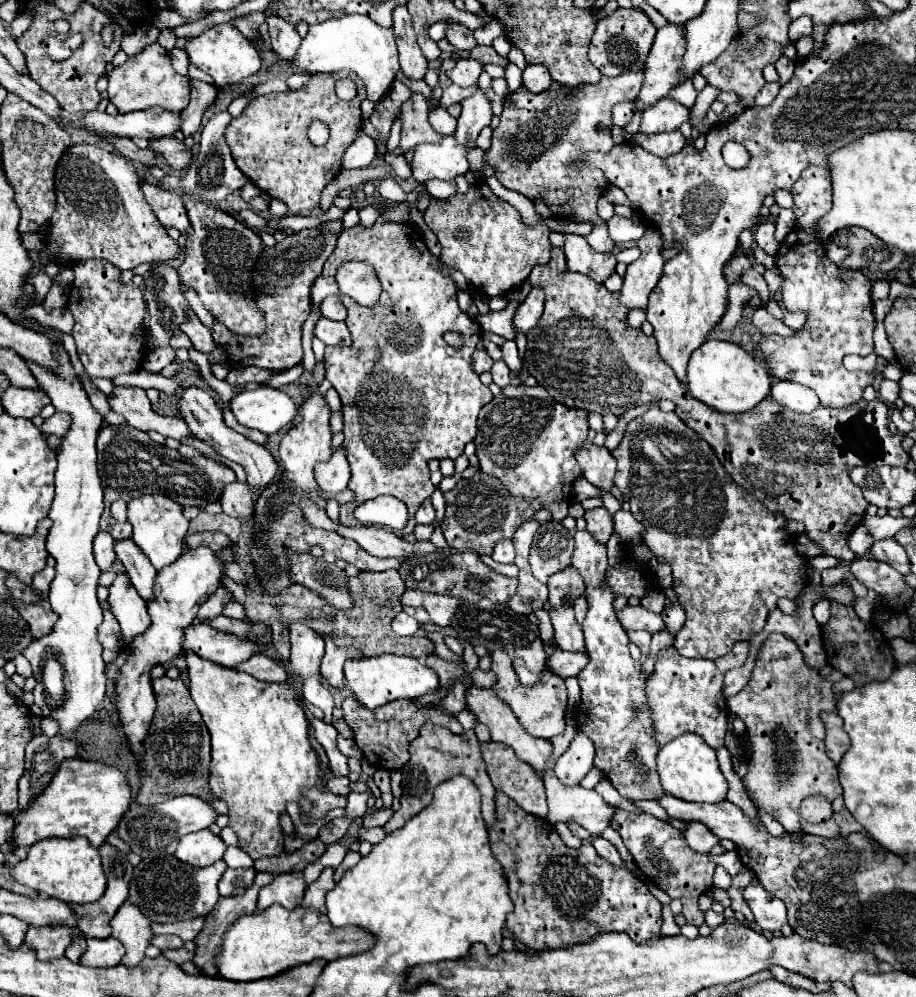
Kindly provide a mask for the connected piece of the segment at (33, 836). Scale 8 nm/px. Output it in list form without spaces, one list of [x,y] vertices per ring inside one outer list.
[[[66,759],[56,775],[52,777],[48,789],[24,813],[12,815],[12,843],[16,847],[30,847],[46,837],[76,837],[82,835],[92,847],[100,847],[106,837],[114,831],[120,817],[128,811],[130,787],[126,777],[116,769],[102,763],[92,763],[84,759]]]

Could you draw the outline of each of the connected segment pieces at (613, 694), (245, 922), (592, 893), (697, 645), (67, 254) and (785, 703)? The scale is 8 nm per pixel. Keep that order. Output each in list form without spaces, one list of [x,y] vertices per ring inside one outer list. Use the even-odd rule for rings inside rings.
[[[576,531],[572,565],[578,569],[578,573],[584,577],[584,583],[588,585],[588,613],[582,623],[582,631],[590,663],[578,675],[581,688],[578,709],[584,713],[580,715],[584,717],[580,731],[586,733],[596,745],[594,767],[604,771],[604,775],[622,797],[630,801],[656,801],[656,797],[664,795],[664,789],[658,781],[656,769],[656,755],[660,747],[652,737],[652,717],[644,693],[646,675],[640,661],[634,661],[630,657],[630,639],[612,609],[614,597],[612,593],[608,593],[608,589],[604,589],[604,573],[608,569],[606,545],[596,543],[586,531]]]
[[[272,905],[260,915],[244,915],[228,929],[222,953],[216,957],[218,973],[230,981],[256,981],[284,973],[296,965],[304,965],[314,959],[342,959],[362,951],[368,951],[376,943],[376,937],[366,929],[334,927],[324,913],[310,907],[296,907],[292,911]]]
[[[496,793],[496,821],[488,827],[490,845],[496,859],[502,863],[504,873],[508,877],[510,897],[514,901],[514,911],[508,915],[506,927],[514,933],[514,937],[530,949],[568,949],[572,945],[580,945],[590,941],[598,933],[606,931],[622,931],[628,933],[636,943],[644,943],[652,937],[660,935],[662,927],[662,905],[648,891],[648,887],[634,877],[624,867],[614,867],[610,861],[602,859],[592,843],[582,843],[578,849],[566,847],[552,823],[540,817],[532,817],[516,801],[512,801],[506,793]]]
[[[652,405],[644,415],[636,417],[634,421],[628,423],[628,429],[626,429],[626,435],[624,439],[618,443],[616,449],[610,451],[612,457],[616,459],[616,475],[614,475],[614,485],[626,493],[630,497],[630,513],[644,525],[642,529],[642,539],[644,539],[644,545],[656,555],[656,557],[662,557],[674,571],[674,591],[678,595],[678,601],[680,605],[684,607],[686,611],[686,623],[684,627],[676,633],[676,641],[674,641],[674,647],[678,649],[680,655],[684,657],[690,657],[690,659],[720,659],[724,657],[726,653],[732,651],[734,643],[738,641],[750,641],[752,635],[760,633],[764,629],[764,623],[766,623],[766,617],[772,609],[776,609],[776,601],[780,597],[788,597],[788,599],[796,599],[800,589],[808,583],[808,573],[806,573],[806,561],[802,555],[798,555],[796,551],[796,545],[794,545],[794,537],[786,531],[786,523],[788,519],[782,515],[782,513],[772,513],[768,511],[760,501],[756,501],[756,497],[752,497],[750,493],[746,493],[744,487],[736,485],[732,481],[732,477],[726,473],[726,469],[722,467],[722,463],[718,461],[714,449],[698,435],[694,433],[676,413],[664,413],[660,411],[658,405]],[[674,457],[696,457],[696,461],[674,461]]]
[[[72,145],[60,159],[56,169],[56,197],[58,205],[52,215],[48,249],[60,261],[84,261],[84,259],[108,259],[120,269],[134,269],[140,263],[158,263],[176,259],[182,251],[178,241],[174,241],[160,221],[152,215],[152,207],[144,201],[142,189],[138,185],[136,169],[132,161],[122,155],[108,153],[96,145]]]
[[[772,633],[764,647],[760,649],[756,669],[752,673],[750,683],[728,699],[728,707],[736,717],[746,723],[746,733],[752,743],[752,755],[748,759],[748,775],[746,787],[760,809],[776,817],[788,833],[796,831],[798,805],[802,797],[808,795],[824,795],[826,799],[836,799],[842,795],[842,785],[838,783],[838,767],[824,753],[824,725],[820,719],[822,711],[836,709],[836,697],[832,693],[832,683],[824,681],[816,669],[810,669],[804,663],[804,657],[796,643],[780,633]]]

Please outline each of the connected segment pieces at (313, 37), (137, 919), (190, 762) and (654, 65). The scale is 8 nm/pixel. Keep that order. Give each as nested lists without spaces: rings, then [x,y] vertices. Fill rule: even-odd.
[[[346,15],[340,19],[328,19],[324,23],[310,25],[308,35],[302,39],[296,57],[288,61],[288,65],[294,67],[296,71],[308,73],[332,73],[350,69],[366,83],[368,99],[372,103],[376,103],[390,89],[400,69],[392,29],[380,27],[364,15]]]
[[[126,901],[112,917],[110,925],[112,925],[112,935],[120,939],[126,947],[122,963],[128,967],[138,965],[144,959],[144,951],[154,937],[148,917],[144,917],[144,913],[136,909],[136,905],[128,905]]]
[[[154,679],[152,681],[156,691],[156,715],[148,737],[144,741],[144,767],[140,771],[142,787],[138,793],[138,803],[142,805],[156,805],[178,795],[194,795],[208,805],[212,805],[218,813],[226,813],[228,807],[224,801],[214,797],[208,787],[208,765],[210,765],[210,735],[202,721],[196,703],[192,701],[188,687],[180,679]]]
[[[666,23],[662,29],[658,29],[646,61],[644,85],[638,95],[644,107],[668,97],[672,87],[684,83],[684,77],[680,77],[680,61],[686,49],[684,45],[686,41],[680,33],[680,25]]]

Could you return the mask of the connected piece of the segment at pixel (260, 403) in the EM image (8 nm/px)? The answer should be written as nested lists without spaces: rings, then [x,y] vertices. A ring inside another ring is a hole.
[[[258,387],[234,397],[232,413],[244,427],[272,435],[294,421],[298,407],[282,389]]]

